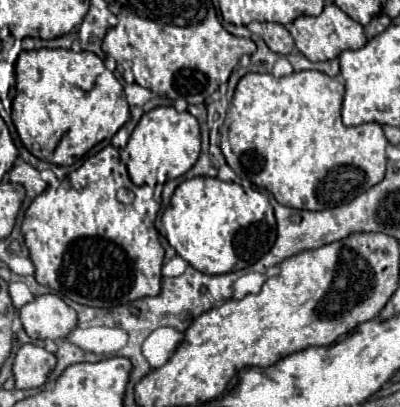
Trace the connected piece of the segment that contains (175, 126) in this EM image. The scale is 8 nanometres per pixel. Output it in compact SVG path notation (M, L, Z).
M158 106L146 112L134 128L126 150L130 157L126 162L128 174L134 184L155 186L154 197L161 200L163 184L186 174L200 154L200 126L190 112L176 112L174 106Z

